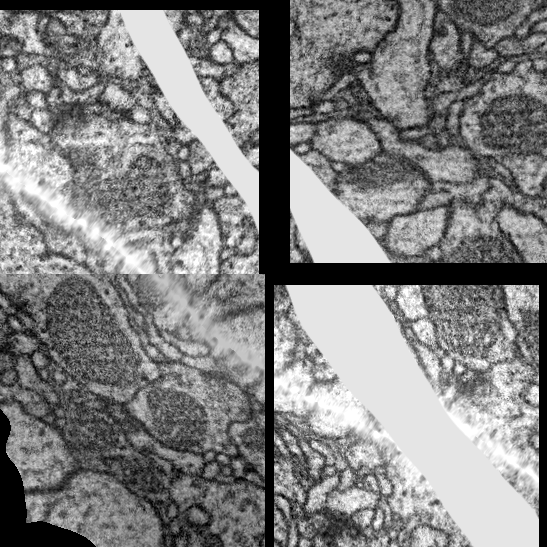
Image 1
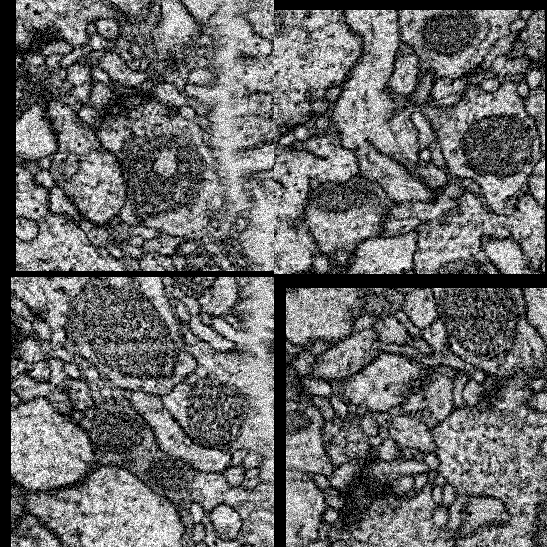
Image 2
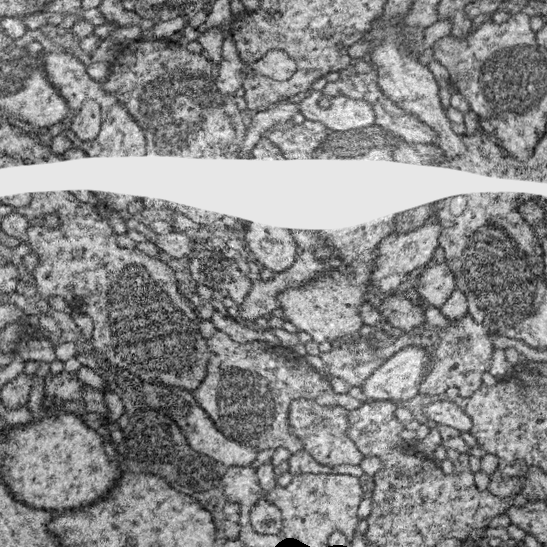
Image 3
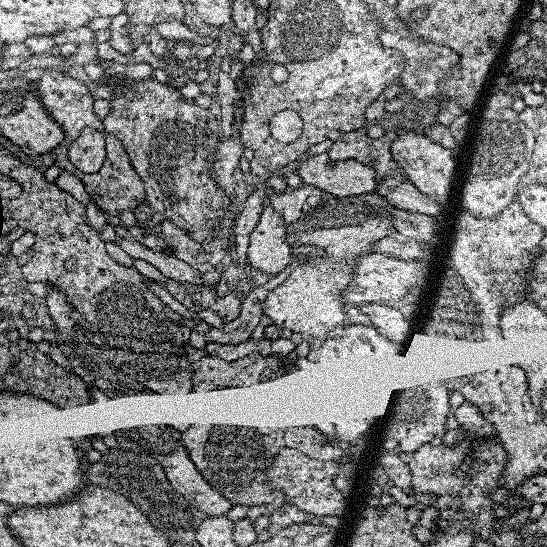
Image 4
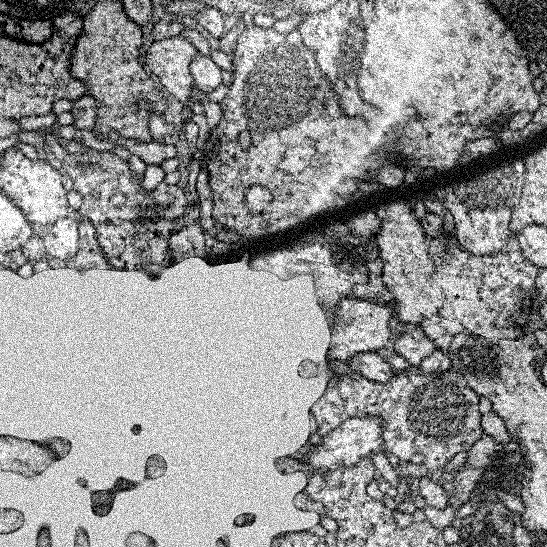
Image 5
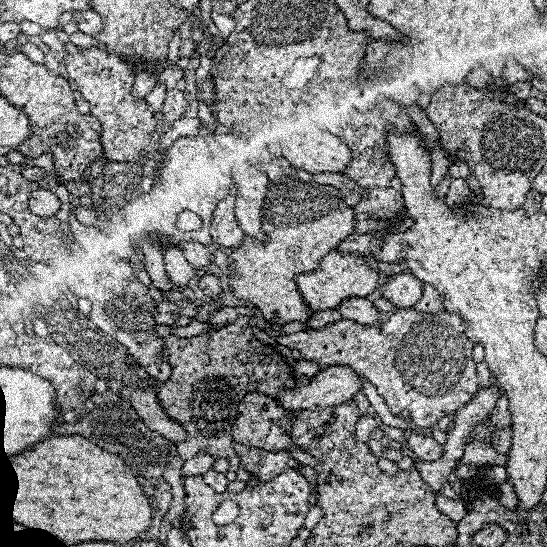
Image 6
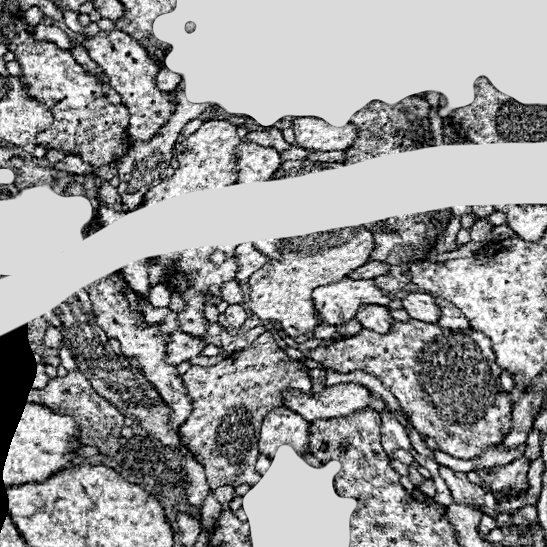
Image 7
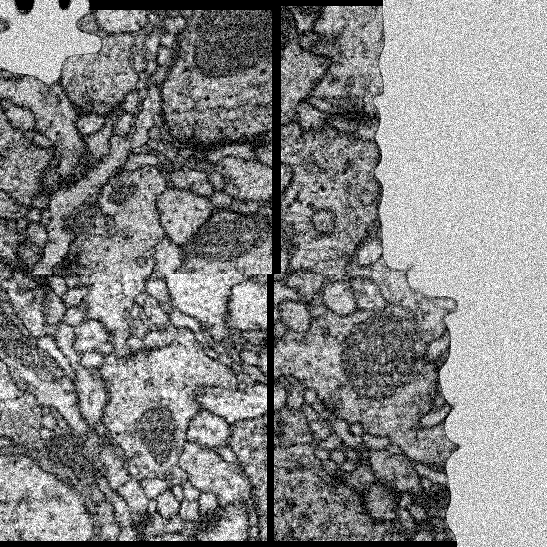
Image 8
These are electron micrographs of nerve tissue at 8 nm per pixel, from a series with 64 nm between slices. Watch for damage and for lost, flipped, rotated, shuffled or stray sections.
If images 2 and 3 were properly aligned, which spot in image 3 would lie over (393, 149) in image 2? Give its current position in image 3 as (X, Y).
(410, 96)

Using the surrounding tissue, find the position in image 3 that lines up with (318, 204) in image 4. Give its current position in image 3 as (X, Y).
(316, 137)

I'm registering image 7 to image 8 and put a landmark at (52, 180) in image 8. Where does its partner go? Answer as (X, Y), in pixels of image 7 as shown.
(124, 137)

